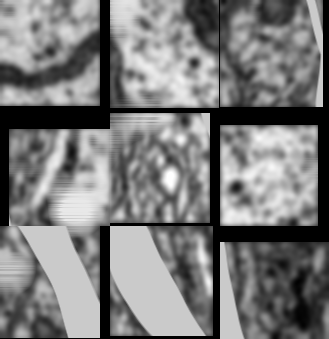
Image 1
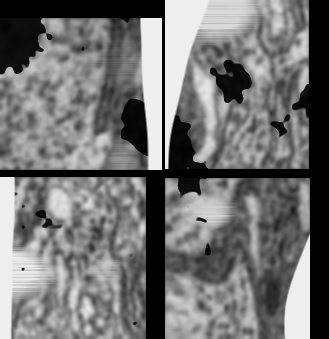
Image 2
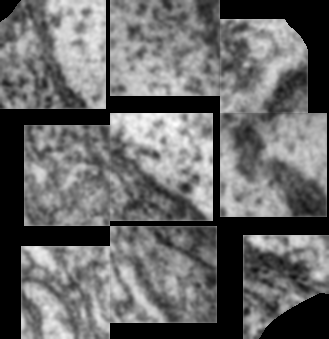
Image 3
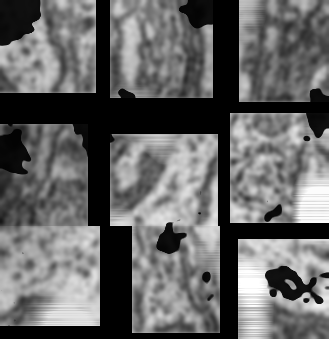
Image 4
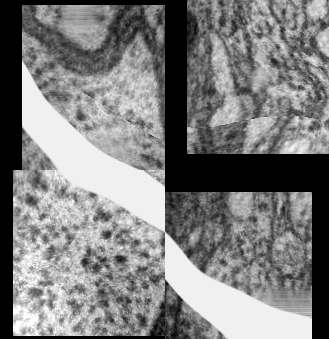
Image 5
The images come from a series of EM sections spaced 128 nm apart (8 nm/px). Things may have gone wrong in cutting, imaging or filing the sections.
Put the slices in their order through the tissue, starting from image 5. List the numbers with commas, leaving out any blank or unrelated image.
5, 2, 1, 4, 3

